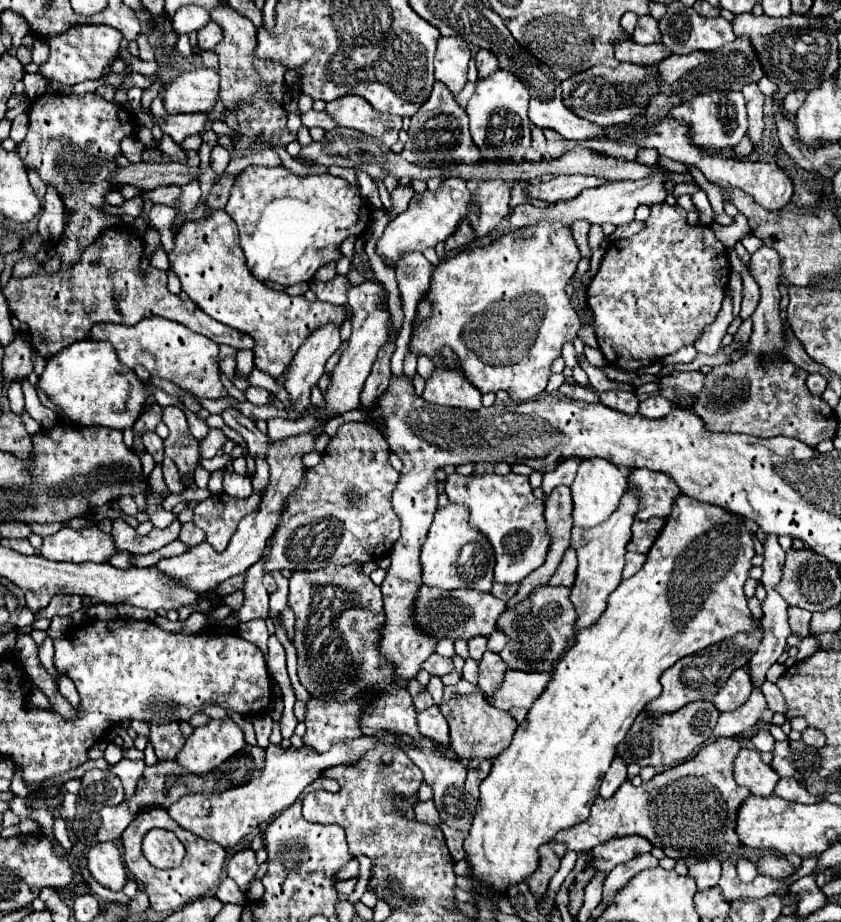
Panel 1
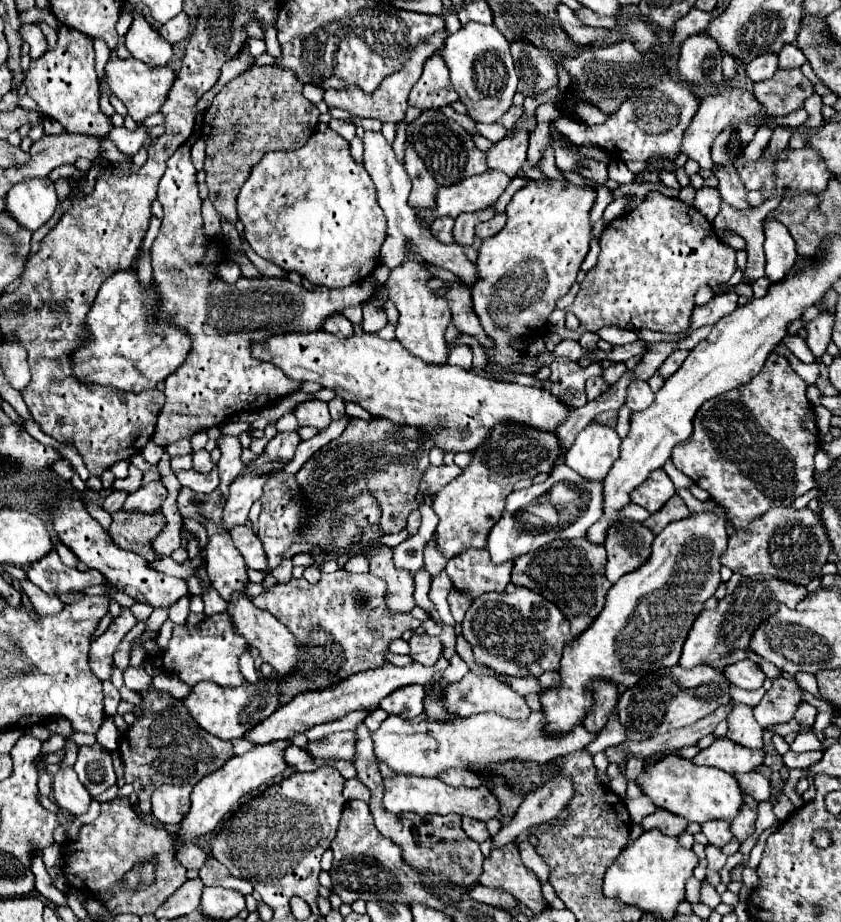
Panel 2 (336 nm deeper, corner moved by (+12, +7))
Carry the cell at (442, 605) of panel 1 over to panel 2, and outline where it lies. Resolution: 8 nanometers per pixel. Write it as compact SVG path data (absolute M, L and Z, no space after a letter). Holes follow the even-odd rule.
M468 548L448 562L446 572L458 590L478 598L484 592L502 592L510 582L512 566L514 560L494 564L486 548Z

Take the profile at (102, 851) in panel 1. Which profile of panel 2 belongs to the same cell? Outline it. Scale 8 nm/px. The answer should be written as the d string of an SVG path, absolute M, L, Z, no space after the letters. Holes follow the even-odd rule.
M60 766L58 772L54 774L52 798L62 810L76 814L76 816L88 812L88 806L92 800L86 786L78 780L76 772L72 770L72 766L68 766L68 768Z

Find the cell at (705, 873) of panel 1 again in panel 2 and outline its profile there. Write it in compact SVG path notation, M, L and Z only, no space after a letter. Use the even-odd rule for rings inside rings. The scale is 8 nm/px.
M712 820L702 824L702 832L708 836L710 844L722 848L726 842L732 840L732 832L730 832L730 822L728 820Z

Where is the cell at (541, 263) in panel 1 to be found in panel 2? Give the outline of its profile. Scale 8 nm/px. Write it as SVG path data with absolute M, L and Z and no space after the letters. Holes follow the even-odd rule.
M530 180L508 202L506 226L496 236L482 242L480 252L478 252L478 262L476 262L480 280L470 290L472 290L474 310L484 330L496 342L494 348L484 348L484 352L502 368L512 370L514 362L520 360L520 352L510 346L510 340L530 338L532 334L542 332L546 328L546 318L556 308L556 300L566 296L572 284L576 282L580 264L584 262L590 250L590 240L592 240L590 210L594 206L594 200L596 200L596 188L590 184L566 184L558 180L548 180L548 182Z

